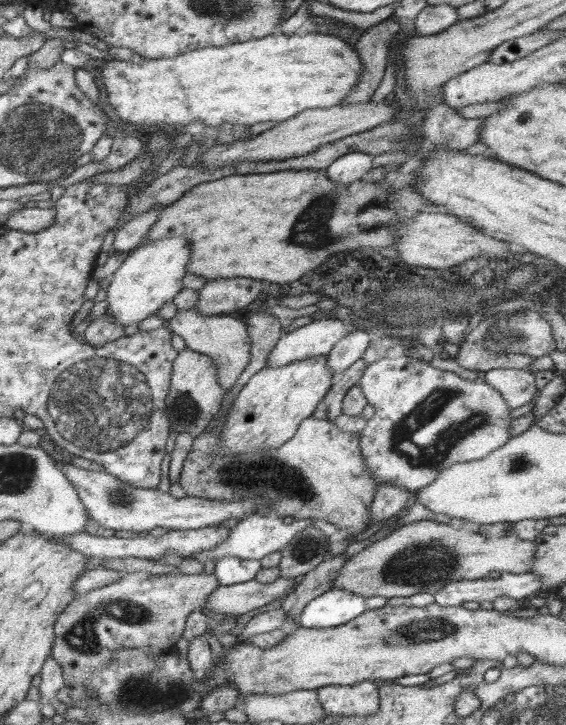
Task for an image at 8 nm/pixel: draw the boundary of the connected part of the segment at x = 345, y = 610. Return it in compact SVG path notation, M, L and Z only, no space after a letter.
M334 588L314 598L304 608L298 624L304 628L328 628L347 624L370 610L387 605L382 596L358 596L346 590Z

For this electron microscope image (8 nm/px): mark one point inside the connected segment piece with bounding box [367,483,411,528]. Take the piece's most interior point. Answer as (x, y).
(388, 500)

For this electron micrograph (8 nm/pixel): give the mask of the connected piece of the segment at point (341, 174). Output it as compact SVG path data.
M352 151L337 158L326 170L334 184L352 184L360 180L372 166L373 155Z

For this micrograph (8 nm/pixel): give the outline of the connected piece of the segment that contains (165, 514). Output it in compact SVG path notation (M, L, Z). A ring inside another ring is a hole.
M55 461L55 465L65 474L65 477L74 485L76 492L79 494L82 504L87 508L88 514L105 528L111 528L113 531L128 531L134 534L139 534L144 531L151 531L152 528L160 526L168 531L178 530L198 530L221 524L225 520L241 521L243 518L250 516L255 512L255 508L259 506L256 499L240 499L231 503L223 503L222 501L210 500L198 497L175 498L170 493L158 491L151 488L136 488L130 483L119 481L115 476L112 476L108 471L92 471L84 469L72 464L72 462L60 464Z

